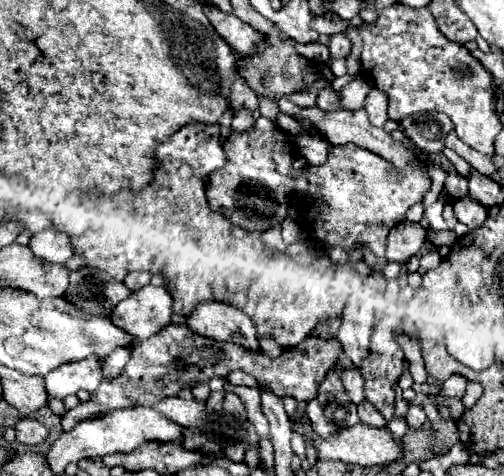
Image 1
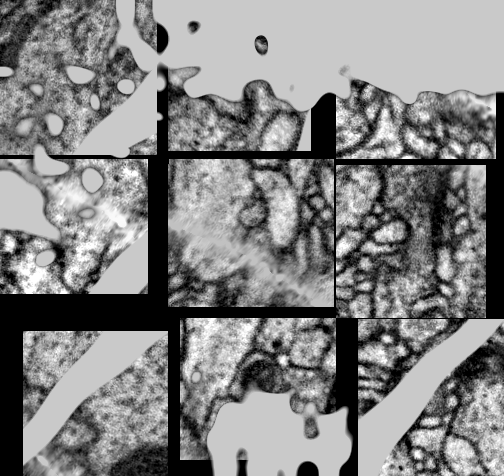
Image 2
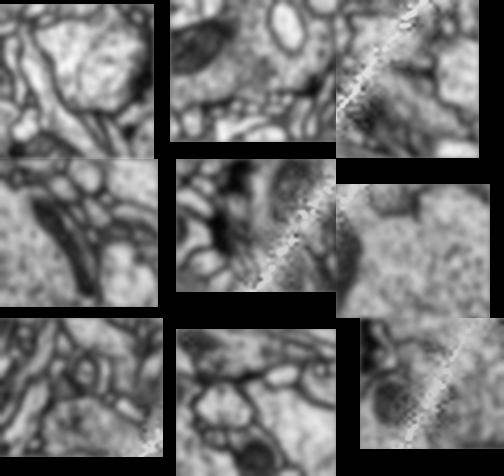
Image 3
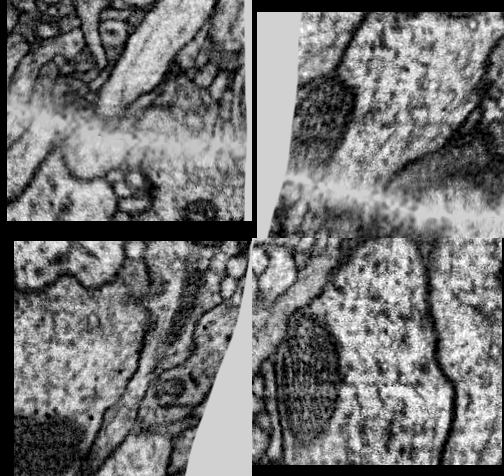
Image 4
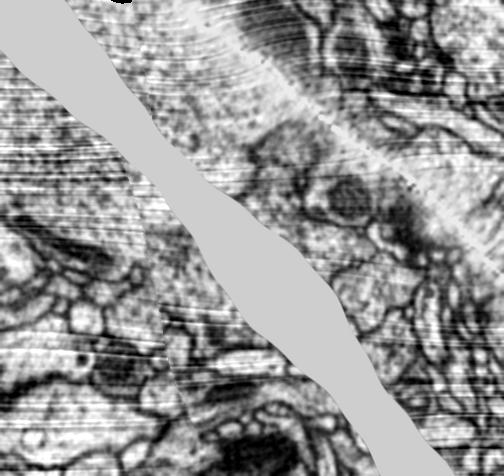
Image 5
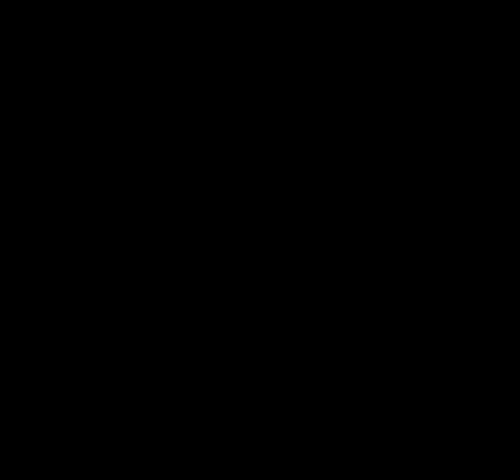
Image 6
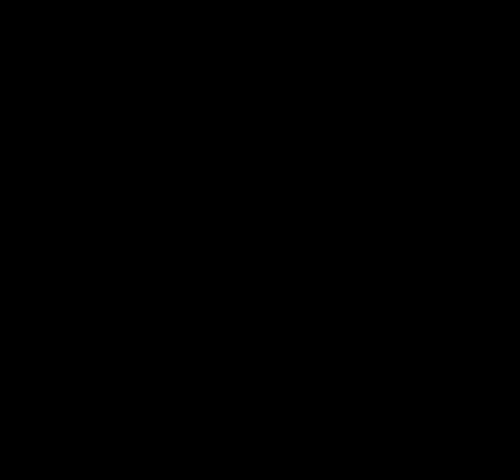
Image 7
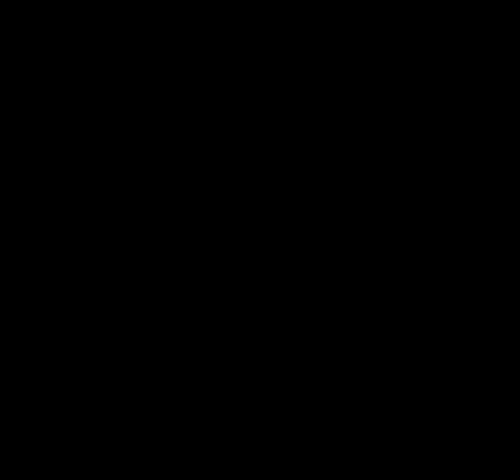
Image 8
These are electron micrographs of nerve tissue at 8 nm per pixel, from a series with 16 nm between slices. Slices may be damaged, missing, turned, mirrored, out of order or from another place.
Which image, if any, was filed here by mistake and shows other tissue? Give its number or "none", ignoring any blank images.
4

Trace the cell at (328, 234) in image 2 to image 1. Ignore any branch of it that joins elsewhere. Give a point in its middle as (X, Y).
(112, 369)

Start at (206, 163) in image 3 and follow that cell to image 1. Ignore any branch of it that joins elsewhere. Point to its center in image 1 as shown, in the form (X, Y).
(340, 46)

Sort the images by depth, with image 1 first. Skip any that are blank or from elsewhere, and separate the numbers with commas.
1, 5, 3, 2

